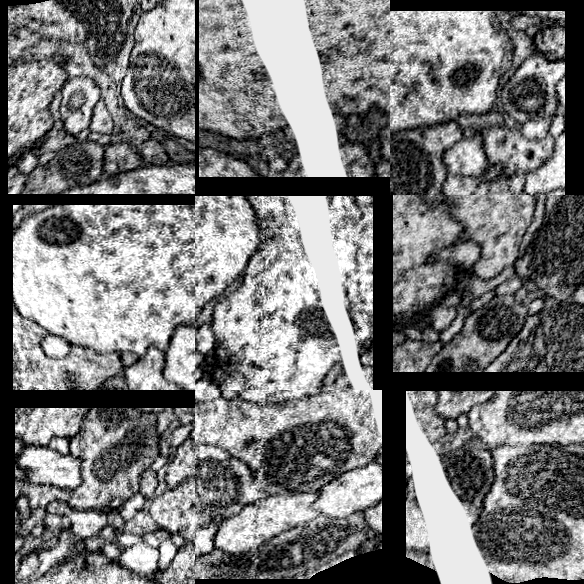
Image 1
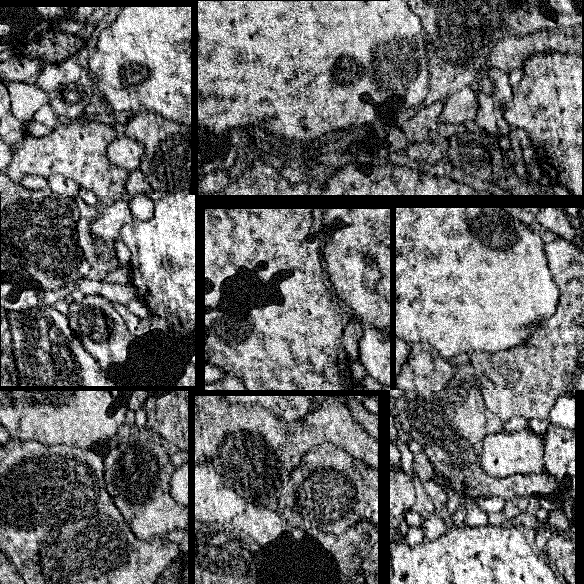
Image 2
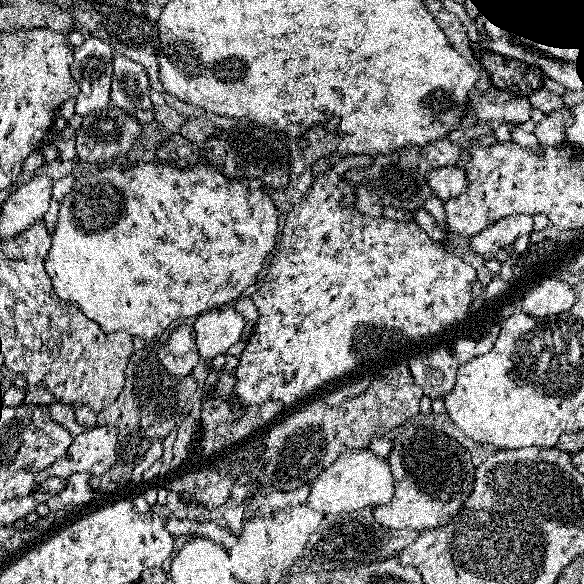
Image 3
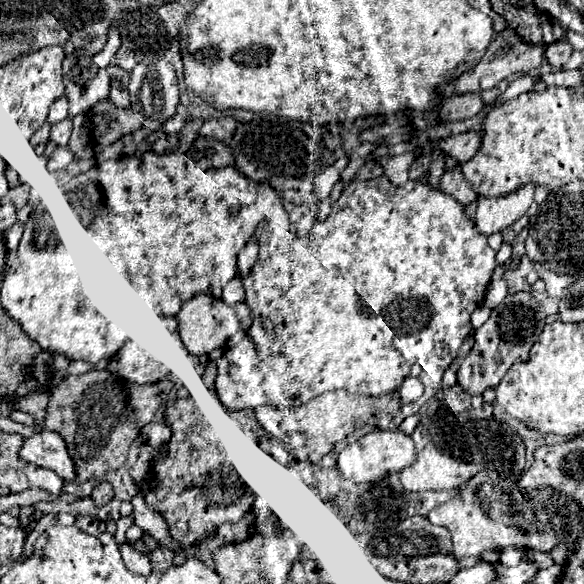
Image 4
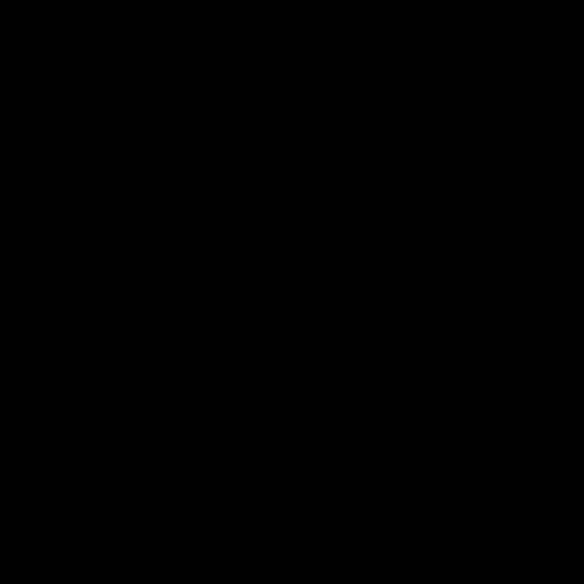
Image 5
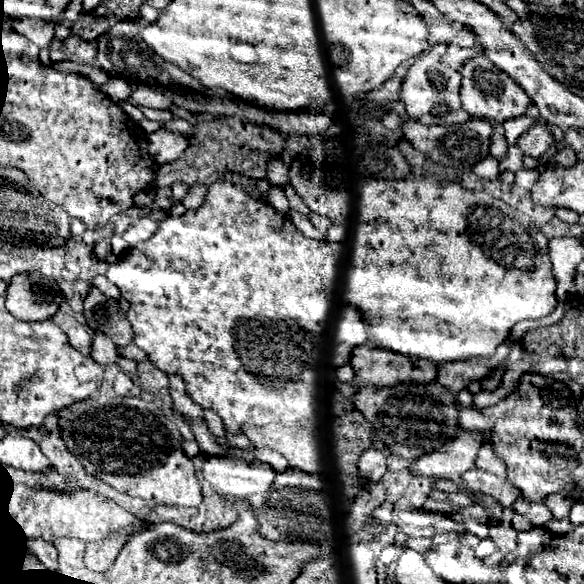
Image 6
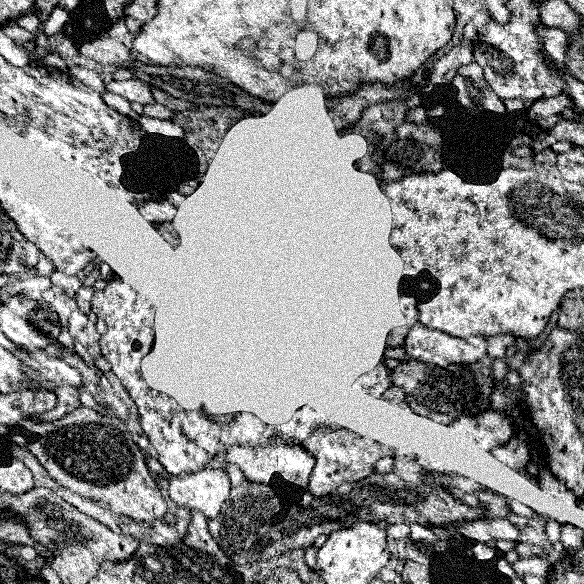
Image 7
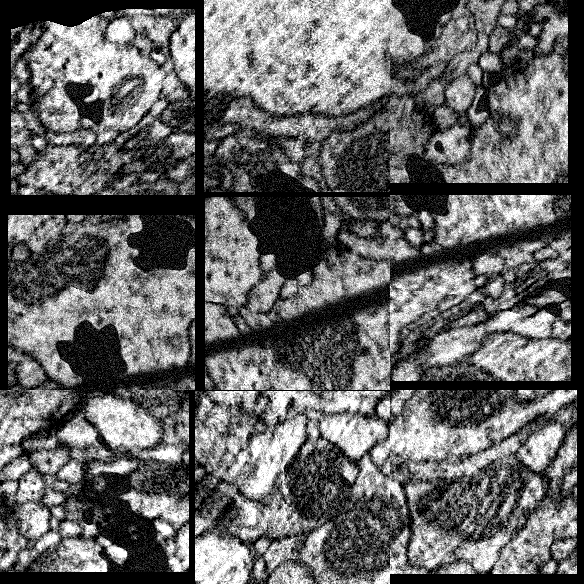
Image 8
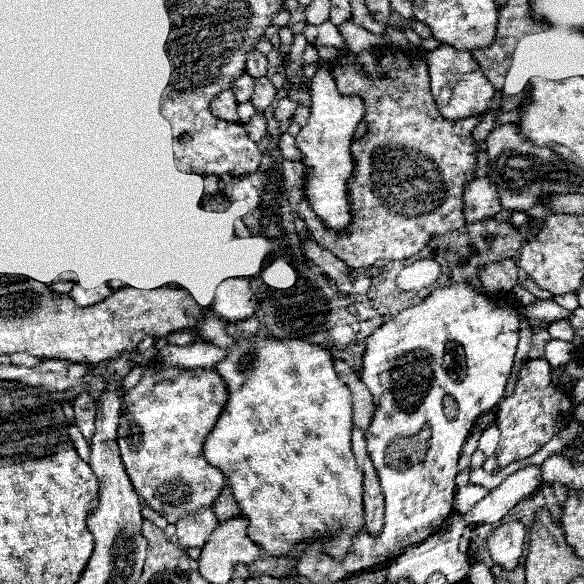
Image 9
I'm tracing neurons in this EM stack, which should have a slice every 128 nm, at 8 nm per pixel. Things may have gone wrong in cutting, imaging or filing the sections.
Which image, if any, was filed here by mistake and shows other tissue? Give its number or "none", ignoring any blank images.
9

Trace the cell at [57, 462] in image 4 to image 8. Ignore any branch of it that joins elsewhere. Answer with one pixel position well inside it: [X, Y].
[123, 426]

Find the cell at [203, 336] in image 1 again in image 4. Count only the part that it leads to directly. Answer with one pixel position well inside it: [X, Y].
[232, 293]

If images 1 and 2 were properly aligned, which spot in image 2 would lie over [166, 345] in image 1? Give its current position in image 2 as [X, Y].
[415, 343]

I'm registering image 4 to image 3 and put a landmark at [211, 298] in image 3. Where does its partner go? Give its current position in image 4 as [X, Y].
[198, 288]

